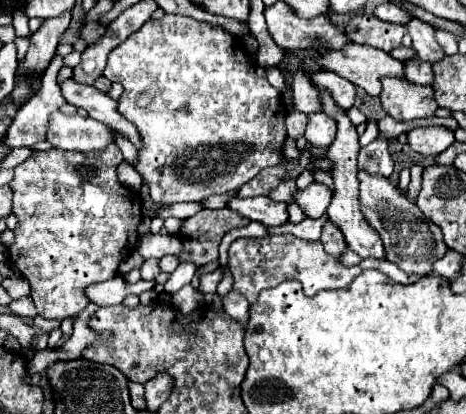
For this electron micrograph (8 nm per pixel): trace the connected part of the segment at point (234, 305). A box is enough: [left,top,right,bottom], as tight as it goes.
[221,290,249,326]

